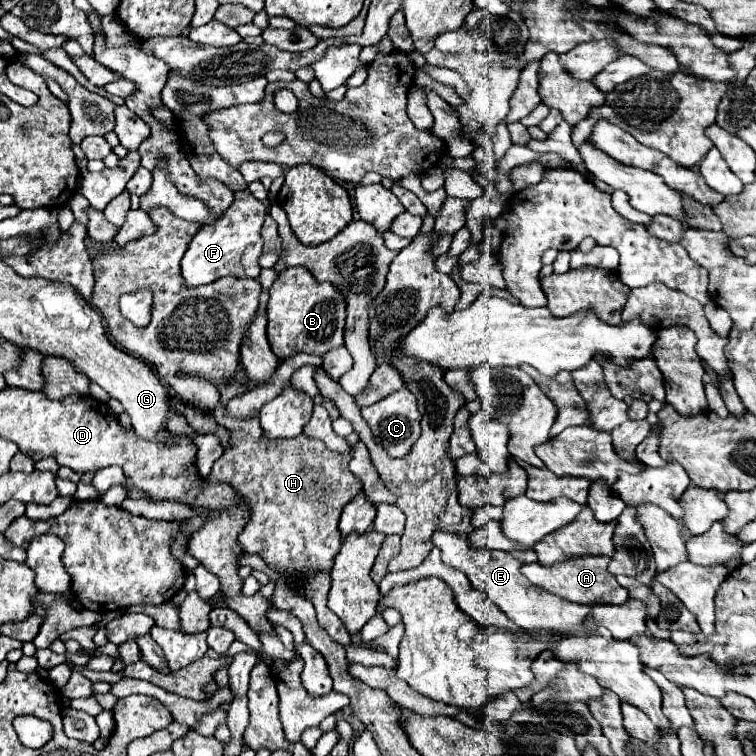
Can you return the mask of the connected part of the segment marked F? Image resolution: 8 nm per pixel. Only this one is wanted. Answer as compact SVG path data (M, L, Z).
M167 157L159 159L159 163L155 165L153 173L153 185L151 189L141 197L141 205L143 211L151 211L157 207L165 207L169 209L175 217L185 219L185 221L197 221L201 223L201 227L197 229L197 233L193 235L193 239L189 241L189 247L183 255L183 277L187 281L187 285L197 287L197 285L207 285L219 277L231 275L231 277L257 277L261 267L257 263L261 249L263 249L263 237L261 237L261 227L263 221L267 217L267 207L265 203L257 201L249 189L237 191L235 193L235 201L231 203L231 207L221 213L219 217L215 217L215 213L197 197L189 197L183 195L171 181L169 181L169 171L167 171Z

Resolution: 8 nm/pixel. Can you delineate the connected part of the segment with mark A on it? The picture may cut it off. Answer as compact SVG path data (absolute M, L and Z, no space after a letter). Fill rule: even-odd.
M575 557L573 561L563 561L561 565L551 565L545 567L541 563L529 563L521 567L521 573L525 573L525 577L553 593L559 597L565 597L567 601L575 601L575 603L583 603L583 605L597 605L597 603L625 603L625 599L629 599L627 589L621 587L617 583L616 577L613 577L607 570L611 561L610 557Z

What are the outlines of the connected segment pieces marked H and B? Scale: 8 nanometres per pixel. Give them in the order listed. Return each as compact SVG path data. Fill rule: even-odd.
M233 379L217 389L221 393L221 403L215 407L213 417L219 425L231 431L233 447L227 449L215 461L211 473L205 477L205 483L207 485L227 483L229 487L235 489L237 495L241 495L243 505L249 507L249 521L241 531L239 545L247 553L259 553L261 557L265 557L265 561L269 561L269 565L273 565L281 573L281 577L293 577L297 571L303 569L307 569L309 573L315 573L317 569L331 569L341 547L341 535L337 527L339 515L343 507L361 493L361 483L357 481L357 477L353 477L353 473L347 467L351 461L351 453L333 453L331 449L321 445L321 441L309 439L305 435L285 439L285 441L261 441L261 427L257 415L253 415L249 421L241 421L241 419L227 417L223 411L225 401L245 393L247 389L245 381ZM317 485L323 485L321 495L317 495Z
M289 267L269 289L267 321L267 339L277 359L283 361L295 353L323 355L343 345L345 301L331 283L317 283L305 267Z

